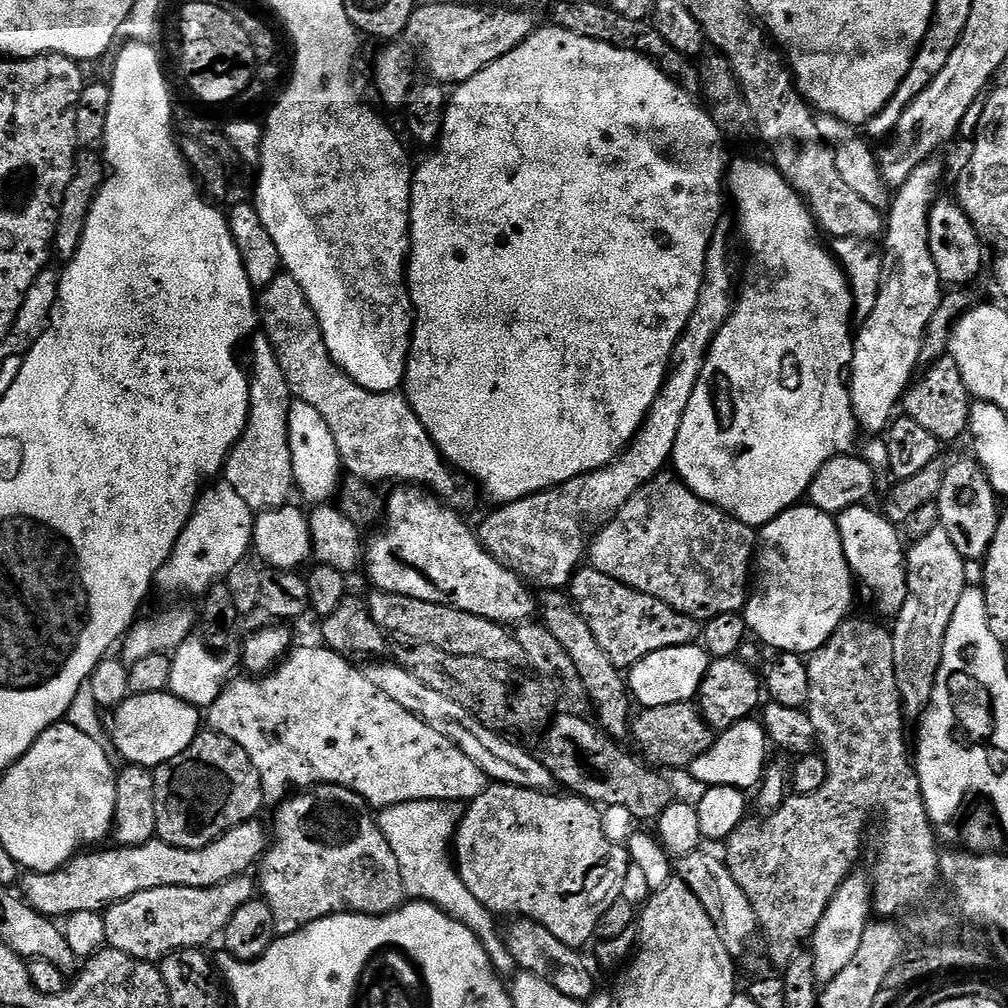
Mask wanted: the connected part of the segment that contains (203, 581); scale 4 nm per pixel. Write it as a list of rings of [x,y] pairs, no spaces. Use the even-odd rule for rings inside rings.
[[[217,482],[213,488],[205,487],[170,558],[156,572],[155,587],[164,592],[173,592],[176,596],[203,597],[249,555],[253,547],[253,521],[254,513],[234,486]]]

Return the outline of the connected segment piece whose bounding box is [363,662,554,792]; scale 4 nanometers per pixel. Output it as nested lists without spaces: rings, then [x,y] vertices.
[[[372,662],[369,668],[363,669],[363,674],[390,702],[398,702],[402,710],[410,710],[414,718],[426,722],[430,730],[438,730],[442,738],[450,738],[470,762],[474,762],[488,776],[489,781],[498,784],[509,784],[518,786],[526,790],[538,790],[547,792],[553,787],[554,781],[550,770],[540,761],[539,755],[527,752],[520,744],[511,744],[507,735],[495,732],[488,728],[479,720],[466,706],[462,706],[456,701],[456,698],[446,698],[438,690],[433,690],[431,686],[426,686],[426,682],[421,682],[419,678],[414,678],[410,670],[406,670],[400,664],[389,662],[389,664],[380,664],[384,662]]]

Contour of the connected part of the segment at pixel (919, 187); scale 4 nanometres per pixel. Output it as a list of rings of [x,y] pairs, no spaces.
[[[929,158],[921,162],[918,170],[914,170],[914,174],[910,174],[910,178],[906,180],[901,188],[895,189],[894,195],[891,197],[890,203],[886,209],[886,223],[882,233],[882,241],[884,240],[884,248],[882,244],[882,278],[880,279],[880,289],[878,290],[878,302],[874,302],[872,312],[863,317],[861,326],[855,333],[852,341],[852,362],[850,365],[850,391],[852,393],[852,409],[856,415],[856,423],[861,429],[864,428],[868,434],[880,434],[891,425],[894,419],[894,413],[897,411],[898,405],[903,401],[904,393],[908,391],[909,384],[912,383],[917,375],[918,369],[921,367],[920,355],[922,354],[922,342],[926,334],[926,326],[930,326],[930,318],[934,318],[934,310],[938,310],[940,298],[942,295],[942,281],[938,274],[938,266],[934,266],[934,254],[930,254],[930,238],[928,237],[928,219],[932,213],[932,207],[936,204],[940,192],[940,175],[943,174],[944,168],[939,164],[939,159]]]

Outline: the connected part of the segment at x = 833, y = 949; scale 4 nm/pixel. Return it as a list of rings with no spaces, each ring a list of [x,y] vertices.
[[[853,874],[846,877],[837,888],[834,898],[826,906],[818,926],[810,937],[810,955],[814,962],[814,974],[817,985],[829,984],[842,969],[854,958],[858,946],[862,942],[862,934],[870,923],[874,906],[872,903],[872,885],[867,875]]]

